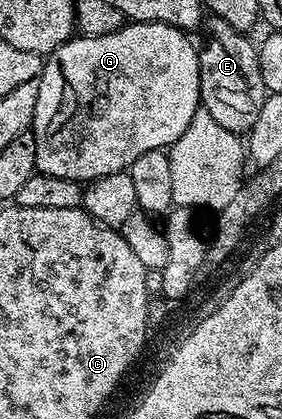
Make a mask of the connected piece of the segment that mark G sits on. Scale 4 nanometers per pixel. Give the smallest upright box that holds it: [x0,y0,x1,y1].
[31,22,201,185]

